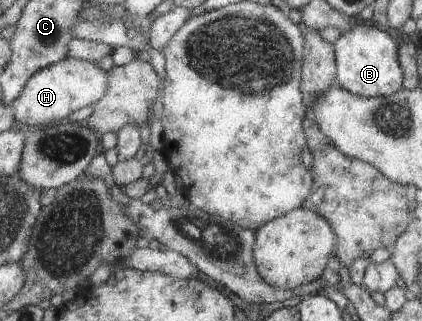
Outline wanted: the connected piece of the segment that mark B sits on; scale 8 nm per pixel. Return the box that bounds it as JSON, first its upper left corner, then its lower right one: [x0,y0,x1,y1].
[333,22,403,98]

